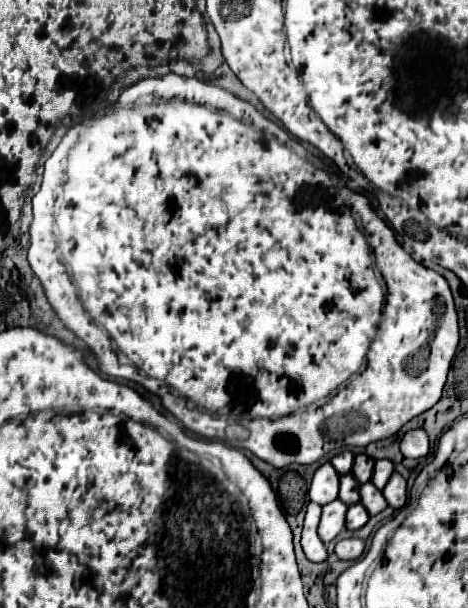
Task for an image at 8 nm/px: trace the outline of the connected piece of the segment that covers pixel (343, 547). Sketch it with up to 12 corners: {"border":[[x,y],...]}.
{"border":[[345,538],[335,544],[339,560],[361,556],[365,542]]}

